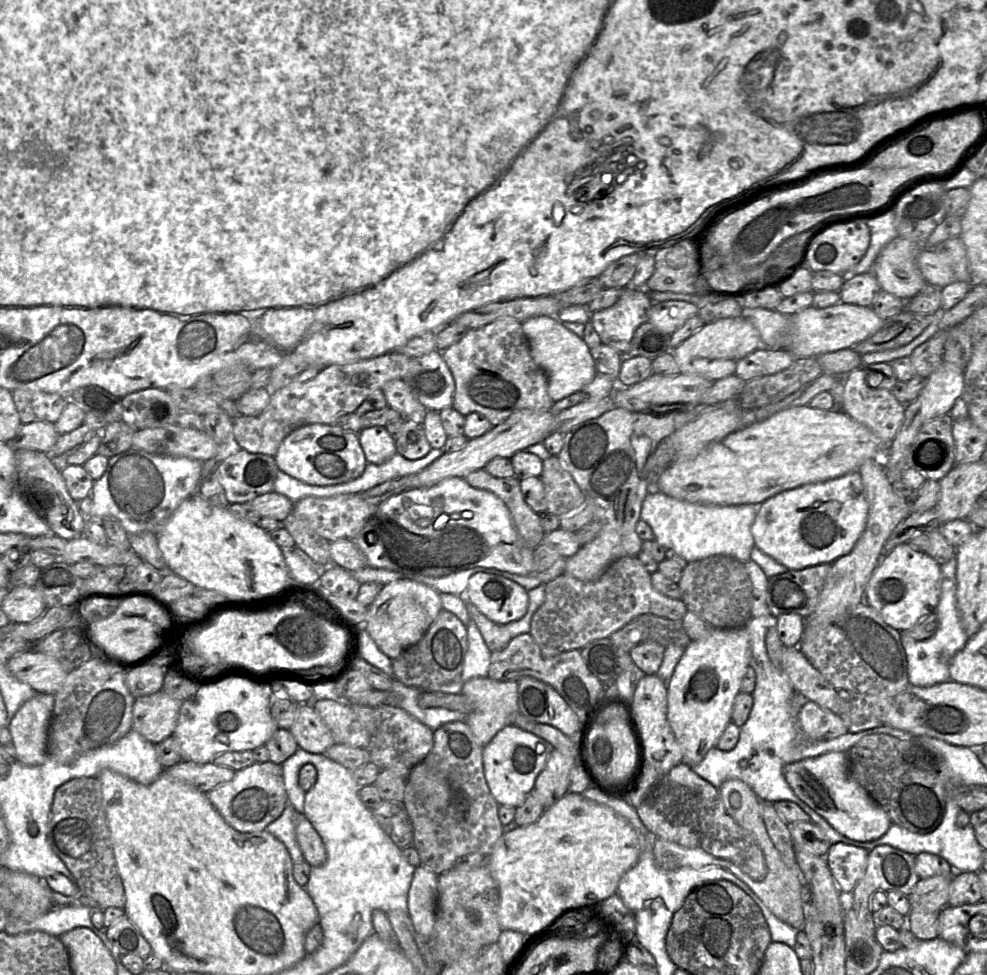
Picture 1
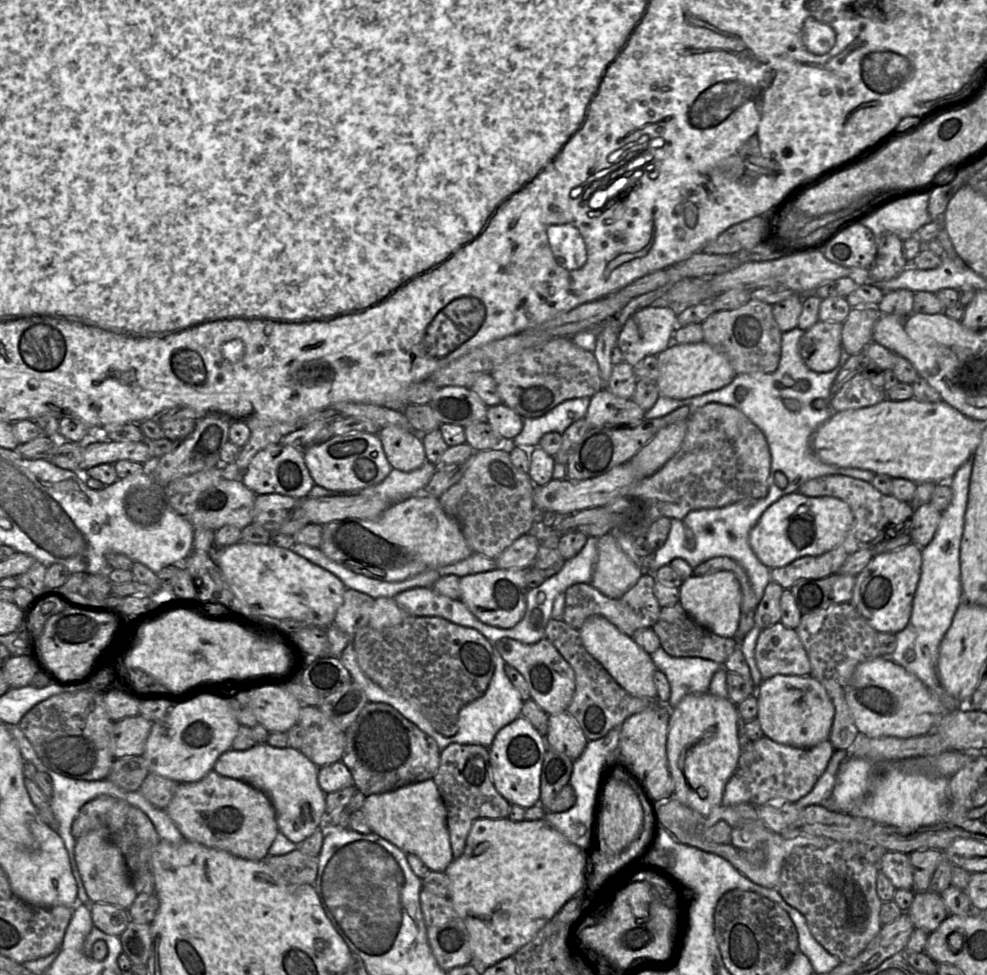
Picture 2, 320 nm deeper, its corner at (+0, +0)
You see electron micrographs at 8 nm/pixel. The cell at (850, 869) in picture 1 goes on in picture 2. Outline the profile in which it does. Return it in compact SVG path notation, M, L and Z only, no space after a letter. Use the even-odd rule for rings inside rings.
M886 851L878 867L889 878L896 889L912 890L913 868L909 854L900 851Z

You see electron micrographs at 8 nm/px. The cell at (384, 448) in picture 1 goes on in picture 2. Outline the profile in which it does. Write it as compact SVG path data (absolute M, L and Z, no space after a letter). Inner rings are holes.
M386 426L380 428L377 435L393 469L410 472L425 463L426 456L421 436L416 432Z

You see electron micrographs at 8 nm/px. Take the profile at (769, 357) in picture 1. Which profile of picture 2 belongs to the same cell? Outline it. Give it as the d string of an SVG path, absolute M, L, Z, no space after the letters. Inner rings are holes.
M818 321L802 332L799 352L806 367L817 373L833 370L840 359L843 323Z

